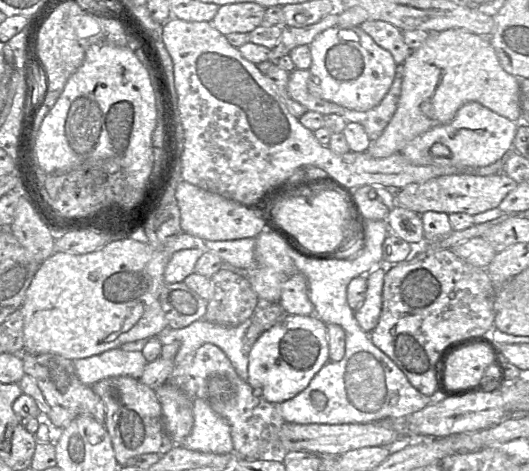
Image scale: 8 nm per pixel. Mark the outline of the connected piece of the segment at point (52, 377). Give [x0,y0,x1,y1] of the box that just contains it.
[22,352,105,431]

